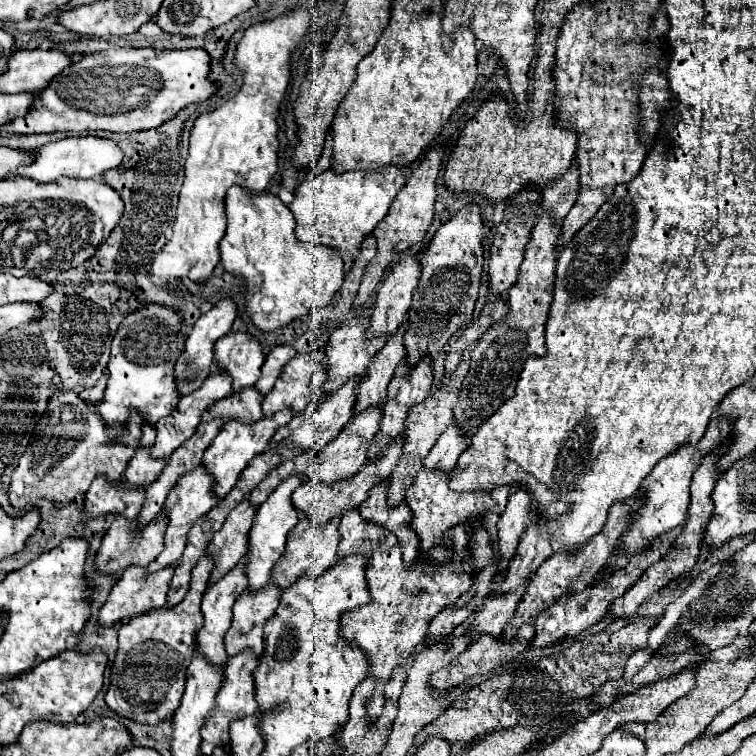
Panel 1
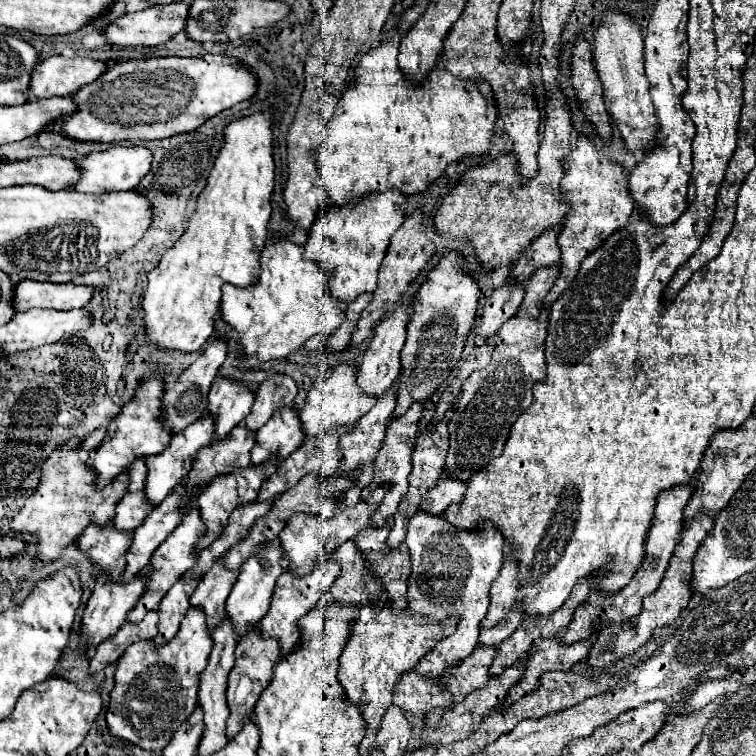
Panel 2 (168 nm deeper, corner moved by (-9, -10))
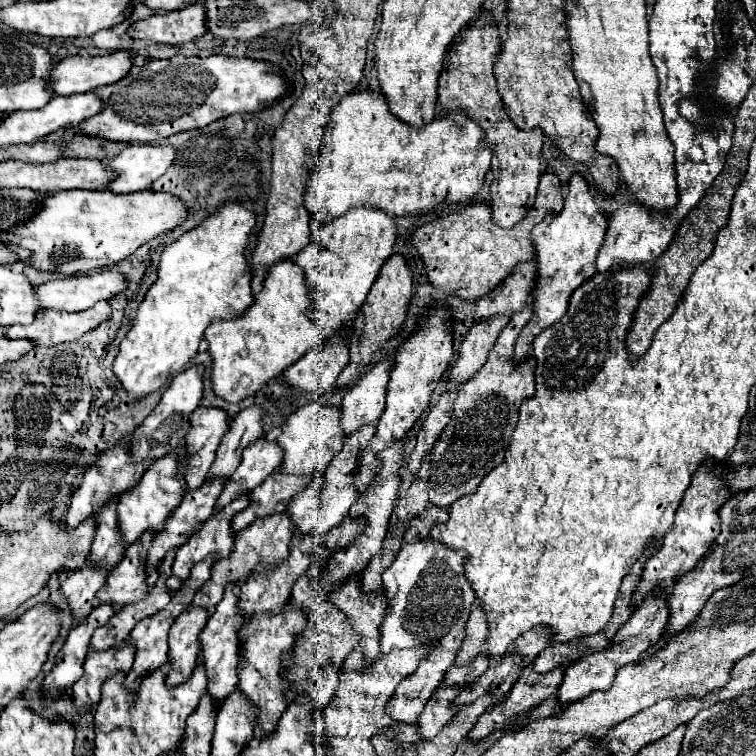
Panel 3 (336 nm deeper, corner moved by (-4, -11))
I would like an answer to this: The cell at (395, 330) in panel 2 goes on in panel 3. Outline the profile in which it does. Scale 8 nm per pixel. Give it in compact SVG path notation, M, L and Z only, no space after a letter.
M377 363L367 369L359 381L345 393L341 403L341 429L345 437L363 425L377 425L385 411L385 391L389 383L389 365Z

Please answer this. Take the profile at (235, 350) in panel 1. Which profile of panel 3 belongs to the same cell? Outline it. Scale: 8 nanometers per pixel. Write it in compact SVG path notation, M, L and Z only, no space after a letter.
M199 407L197 411L191 413L189 423L191 429L183 441L187 453L187 465L183 473L187 491L203 483L211 463L215 461L215 451L219 447L219 441L229 429L227 413L213 407Z

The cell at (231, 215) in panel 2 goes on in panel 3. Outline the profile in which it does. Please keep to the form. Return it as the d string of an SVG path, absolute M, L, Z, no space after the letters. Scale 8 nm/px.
M227 201L219 211L207 217L199 227L183 233L177 241L165 247L159 261L159 279L151 285L145 299L137 309L135 323L121 343L115 357L113 371L127 391L131 401L139 401L149 393L161 389L169 377L173 377L185 363L197 355L197 347L203 339L205 329L213 319L237 319L251 305L251 275L247 271L245 247L249 243L249 233L255 227L255 213L239 207L239 203Z

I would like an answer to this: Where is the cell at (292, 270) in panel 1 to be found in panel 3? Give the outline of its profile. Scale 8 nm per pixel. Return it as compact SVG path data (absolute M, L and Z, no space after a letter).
M285 259L275 263L263 283L263 291L257 295L255 303L243 313L243 317L233 319L233 321L213 321L211 327L205 331L205 339L209 343L209 355L211 355L211 383L213 383L213 393L227 403L239 403L245 397L255 395L261 391L271 379L281 375L291 363L301 359L309 349L323 346L319 329L309 321L307 309L311 305L309 289L305 285L305 275L303 269L299 269L293 261Z

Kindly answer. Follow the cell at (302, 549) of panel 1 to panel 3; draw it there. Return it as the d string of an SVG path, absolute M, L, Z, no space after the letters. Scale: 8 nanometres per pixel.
M289 603L283 607L279 615L255 615L239 631L241 641L241 663L239 663L239 691L247 695L247 701L251 701L257 707L257 723L255 723L255 735L267 737L275 731L279 715L285 711L283 701L283 671L281 671L281 657L285 651L289 653L295 643L295 635L305 629L305 609L293 609Z

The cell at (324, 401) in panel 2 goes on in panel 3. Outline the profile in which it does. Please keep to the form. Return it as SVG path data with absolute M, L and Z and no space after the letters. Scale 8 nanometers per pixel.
M309 403L301 407L297 413L293 413L291 417L287 417L281 427L281 435L277 437L277 445L285 453L279 471L289 475L323 477L327 471L327 463L331 463L331 459L343 447L343 429L339 427L339 419L341 415L337 407L323 407L319 403Z

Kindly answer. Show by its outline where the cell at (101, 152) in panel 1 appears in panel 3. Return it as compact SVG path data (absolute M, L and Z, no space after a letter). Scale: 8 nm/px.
M131 145L123 149L109 165L119 173L115 181L109 183L109 191L115 193L135 193L141 189L151 189L151 185L173 165L177 151L173 145Z

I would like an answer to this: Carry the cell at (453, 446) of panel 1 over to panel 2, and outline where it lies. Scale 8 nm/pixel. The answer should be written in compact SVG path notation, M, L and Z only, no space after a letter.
M442 474L436 486L422 496L420 508L432 514L442 514L450 504L460 502L464 494L466 494L466 482L456 482L456 478L444 478Z

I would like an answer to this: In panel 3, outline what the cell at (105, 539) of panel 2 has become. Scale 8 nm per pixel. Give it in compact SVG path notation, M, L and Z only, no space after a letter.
M99 567L59 573L59 587L71 609L73 625L79 625L97 605L95 593L99 591L99 587L103 587L107 573L109 573L107 569L99 569Z

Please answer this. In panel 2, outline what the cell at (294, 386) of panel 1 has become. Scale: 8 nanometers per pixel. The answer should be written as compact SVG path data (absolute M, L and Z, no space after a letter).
M282 406L258 430L256 446L252 448L252 464L264 462L270 452L278 452L280 460L284 460L302 442L304 442L304 432L300 426L298 408Z

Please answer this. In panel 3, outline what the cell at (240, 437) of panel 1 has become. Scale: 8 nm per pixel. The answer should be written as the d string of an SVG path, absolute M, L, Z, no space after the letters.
M241 495L239 499L231 501L227 507L223 507L219 513L211 515L195 535L189 537L189 541L177 549L177 555L175 555L175 563L173 563L173 575L167 579L167 585L171 585L171 595L175 591L179 591L179 587L183 587L183 583L187 581L187 575L191 571L191 567L195 563L199 563L199 559L205 559L207 555L219 555L219 559L227 559L231 555L231 551L235 549L235 543L233 543L233 531L231 531L231 519L243 511L245 507L249 505L249 499L247 495Z

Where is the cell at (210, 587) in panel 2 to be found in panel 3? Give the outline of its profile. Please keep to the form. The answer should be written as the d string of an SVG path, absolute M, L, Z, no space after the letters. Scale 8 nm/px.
M189 607L181 613L169 631L169 653L167 661L171 665L171 675L167 675L167 685L185 683L195 669L195 659L199 653L199 633L207 623L207 611L199 607Z

